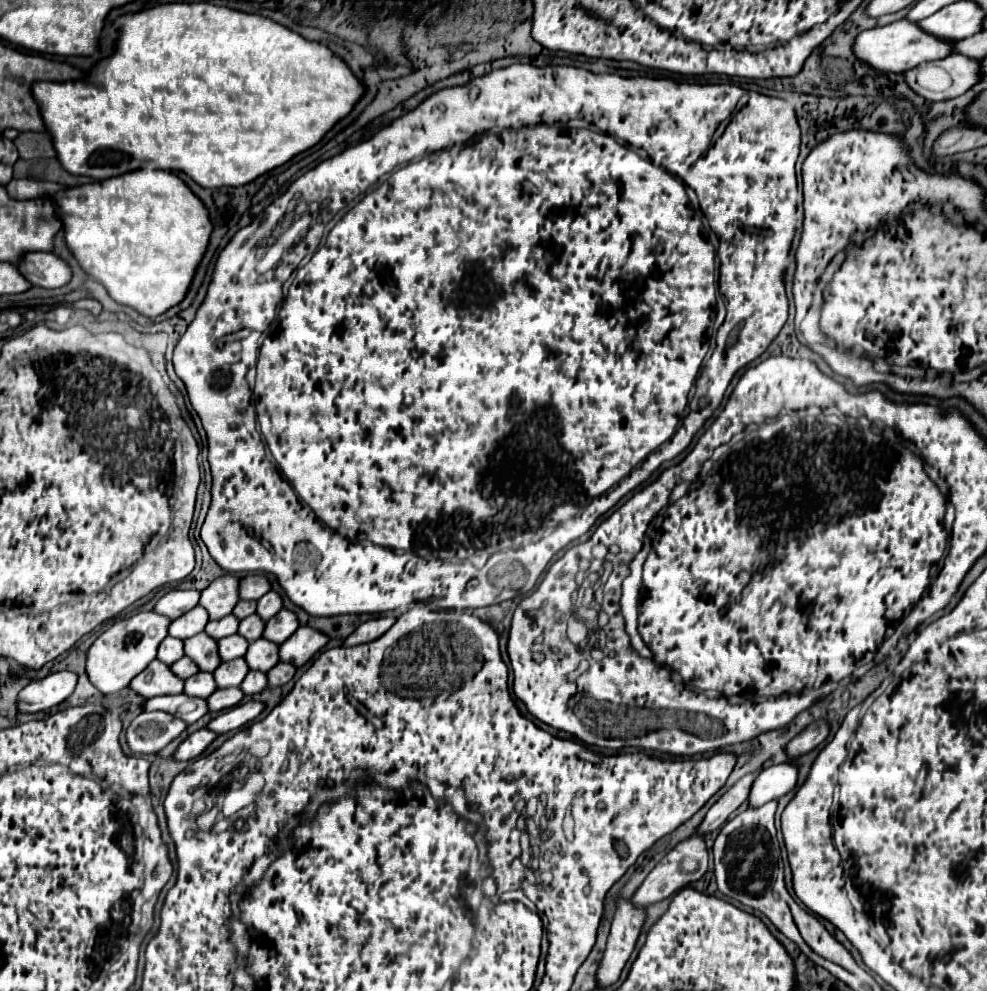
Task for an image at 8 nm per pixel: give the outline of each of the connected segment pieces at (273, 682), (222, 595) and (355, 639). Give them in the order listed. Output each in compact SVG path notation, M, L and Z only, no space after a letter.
M278 662L274 668L270 668L266 672L266 678L268 678L268 686L282 686L286 682L292 680L296 668L292 664L286 664L286 662Z
M226 574L216 578L208 588L200 592L200 606L206 608L210 620L220 620L232 612L238 602L238 578Z
M386 614L380 618L372 618L364 624L360 624L346 640L344 646L356 646L356 644L364 644L364 642L372 642L376 638L380 638L392 624L394 624L396 616L394 614Z

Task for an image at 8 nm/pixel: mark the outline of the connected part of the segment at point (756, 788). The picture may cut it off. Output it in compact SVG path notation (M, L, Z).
M790 762L760 770L758 776L754 778L750 796L746 800L748 808L758 808L770 800L778 800L796 786L796 778L798 778L798 770Z

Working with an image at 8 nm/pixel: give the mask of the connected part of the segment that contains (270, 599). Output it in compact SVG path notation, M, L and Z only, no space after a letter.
M268 592L264 594L258 602L256 602L256 614L266 622L270 620L270 616L274 616L278 610L282 608L282 600L276 592Z

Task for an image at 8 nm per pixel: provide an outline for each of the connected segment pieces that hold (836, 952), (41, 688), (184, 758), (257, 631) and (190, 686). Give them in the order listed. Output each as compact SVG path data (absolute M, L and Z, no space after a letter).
M794 900L788 902L790 910L792 910L792 916L794 916L794 922L802 934L802 938L806 940L808 946L812 946L814 952L818 952L820 956L836 962L836 964L842 964L842 968L850 968L850 972L854 972L854 968L860 968L854 960L854 956L850 954L850 950L846 950L826 928L824 924L814 916L810 914L808 910L800 908Z
M52 672L42 680L30 682L18 694L18 712L34 714L64 702L72 694L76 680L74 672Z
M198 730L198 732L194 732L194 734L190 734L178 748L176 748L176 752L172 754L172 758L176 760L176 762L188 762L188 760L194 760L194 758L198 758L204 750L206 750L206 746L212 742L216 738L216 734L214 732L210 732L210 730Z
M252 614L252 616L244 618L244 620L240 620L238 634L240 634L240 636L246 636L246 640L248 640L248 642L254 642L254 640L258 640L258 638L260 638L262 628L264 628L264 622L262 622L256 614Z
M196 672L194 676L184 680L184 694L188 694L188 696L206 698L214 690L216 690L216 684L214 684L214 678L210 672Z

